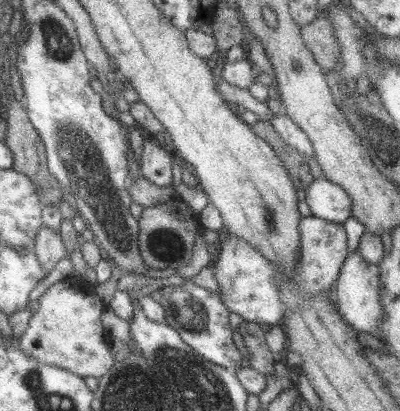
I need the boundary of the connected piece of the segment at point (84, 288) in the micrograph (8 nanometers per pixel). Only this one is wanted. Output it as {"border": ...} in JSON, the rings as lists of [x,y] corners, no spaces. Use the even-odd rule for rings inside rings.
{"border":[[[68,277],[49,286],[39,297],[39,305],[38,310],[34,311],[30,318],[28,329],[19,338],[19,347],[22,351],[42,364],[56,365],[82,378],[94,377],[98,381],[113,368],[115,357],[111,351],[110,333],[106,331],[101,320],[106,305],[96,294],[96,284],[89,280]]]}

